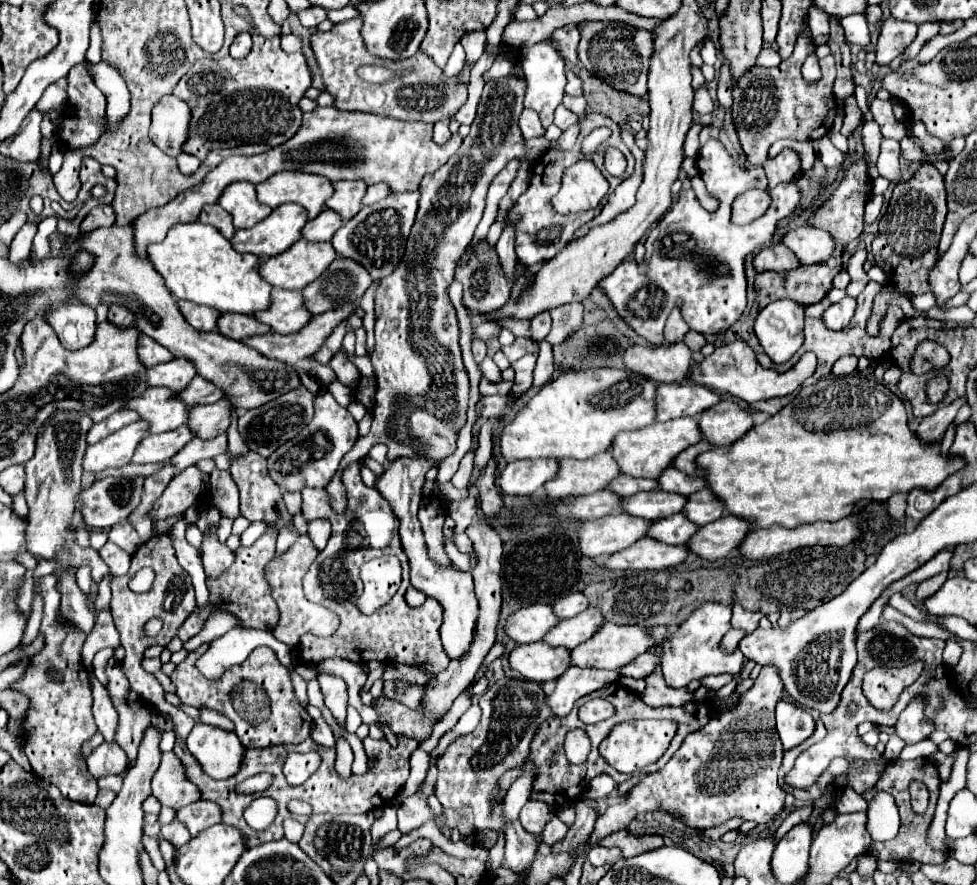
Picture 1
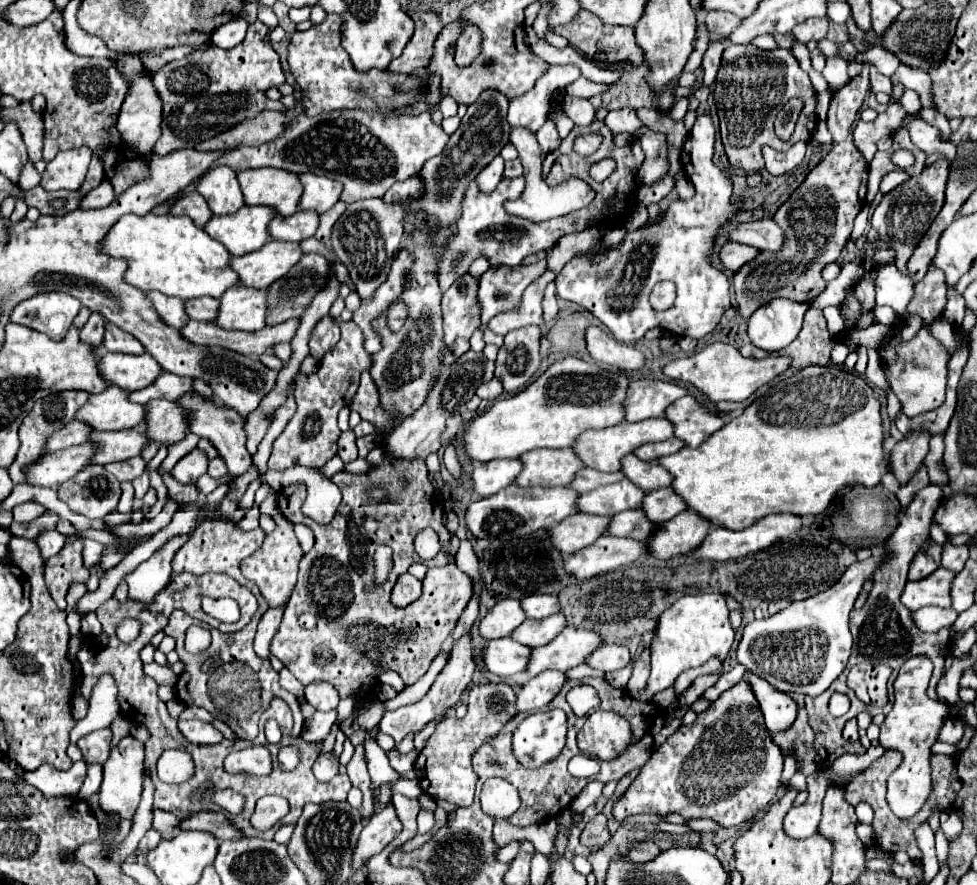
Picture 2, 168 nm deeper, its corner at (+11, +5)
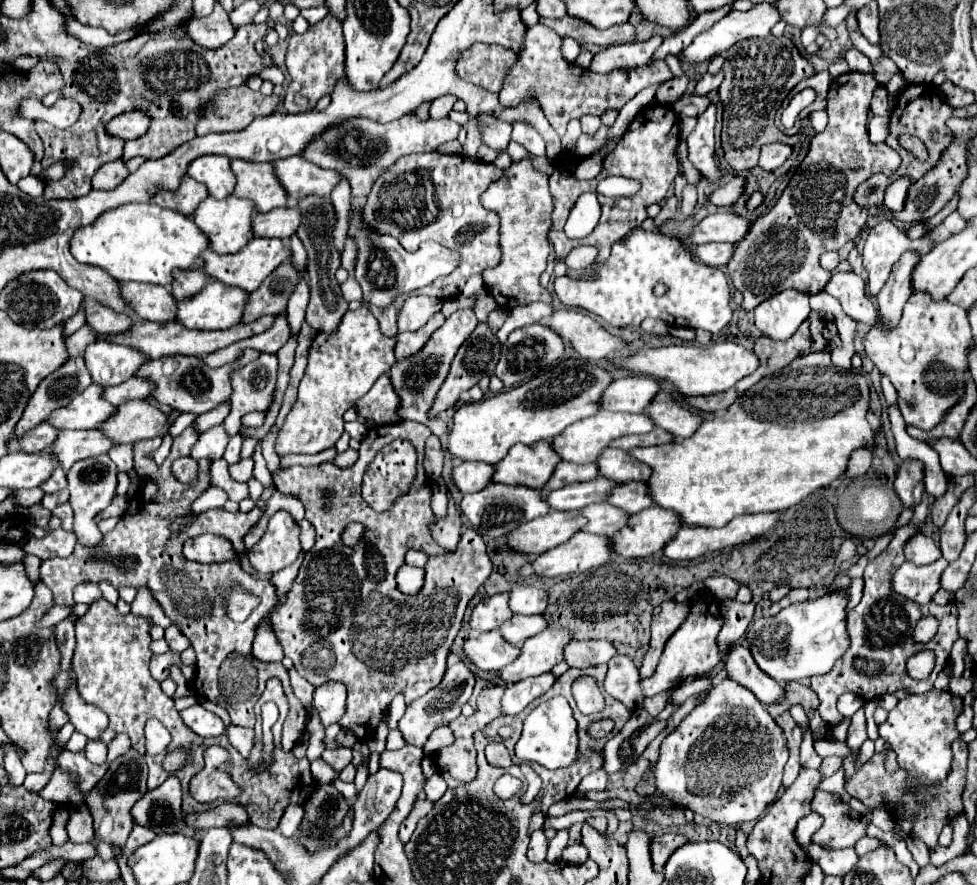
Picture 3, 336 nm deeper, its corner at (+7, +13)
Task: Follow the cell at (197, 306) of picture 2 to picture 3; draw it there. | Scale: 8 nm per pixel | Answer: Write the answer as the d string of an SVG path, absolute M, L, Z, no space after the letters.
M174 270L170 284L170 294L180 300L188 294L194 294L196 290L204 288L208 282L208 276L202 270Z

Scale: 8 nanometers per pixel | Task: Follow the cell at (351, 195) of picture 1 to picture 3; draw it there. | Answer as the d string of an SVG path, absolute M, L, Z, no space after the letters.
M288 156L272 162L272 166L288 200L300 200L304 194L330 194L338 184L336 170L324 170L304 156Z

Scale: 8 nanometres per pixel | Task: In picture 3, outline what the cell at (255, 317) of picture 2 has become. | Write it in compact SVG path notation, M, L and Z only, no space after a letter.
M208 282L198 294L186 296L176 302L176 322L186 328L220 330L240 324L240 314L248 294L232 286L220 286L220 282Z

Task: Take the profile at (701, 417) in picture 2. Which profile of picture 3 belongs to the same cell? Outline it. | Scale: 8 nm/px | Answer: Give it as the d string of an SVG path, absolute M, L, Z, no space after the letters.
M658 392L652 402L646 408L646 414L650 416L650 420L664 428L666 432L670 432L674 438L682 440L688 438L696 432L696 428L700 426L702 418L692 414L686 406L678 404L670 394L666 392Z

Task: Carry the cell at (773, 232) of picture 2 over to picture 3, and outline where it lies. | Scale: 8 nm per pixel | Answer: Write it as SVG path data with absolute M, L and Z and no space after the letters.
M716 212L700 220L692 228L688 240L692 244L706 244L706 242L732 242L734 244L740 238L744 238L744 234L748 232L748 226L750 226L748 218L740 218L728 212Z

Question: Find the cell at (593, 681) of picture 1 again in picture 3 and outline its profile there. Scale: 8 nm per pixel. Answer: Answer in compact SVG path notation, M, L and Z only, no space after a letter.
M548 672L536 678L524 678L524 682L506 686L506 692L502 696L502 714L504 716L520 714L532 700L546 694L548 688L554 684L554 680L556 678Z

